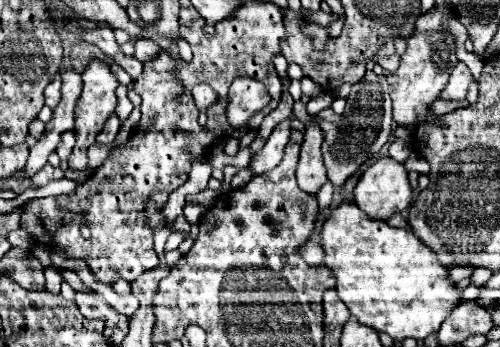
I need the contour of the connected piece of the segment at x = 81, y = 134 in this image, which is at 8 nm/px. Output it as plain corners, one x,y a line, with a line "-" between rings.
92,60
90,66
82,72
82,80
84,80
84,90
82,90
82,96
74,108
74,120
76,120
76,126
74,126
74,134
76,134
76,143
70,158
68,158
68,164
72,170
86,170
88,168
88,148
96,142
96,134
102,130
106,118
114,112
116,108
116,88
118,88
118,80
116,76
110,72
110,66
104,64
104,62
98,62
98,60

